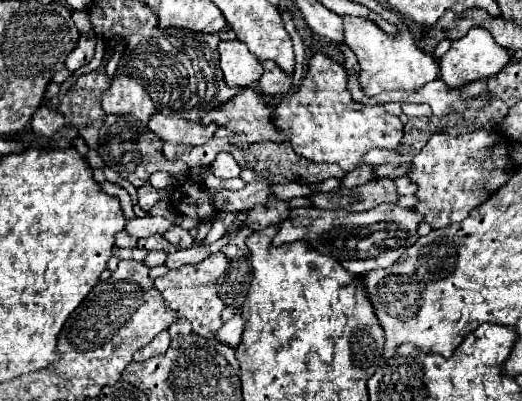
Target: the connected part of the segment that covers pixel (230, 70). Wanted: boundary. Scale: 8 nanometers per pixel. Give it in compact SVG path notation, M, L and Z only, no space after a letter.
M237 39L221 41L219 55L225 83L229 87L251 87L263 75L261 61L249 53L245 43Z

